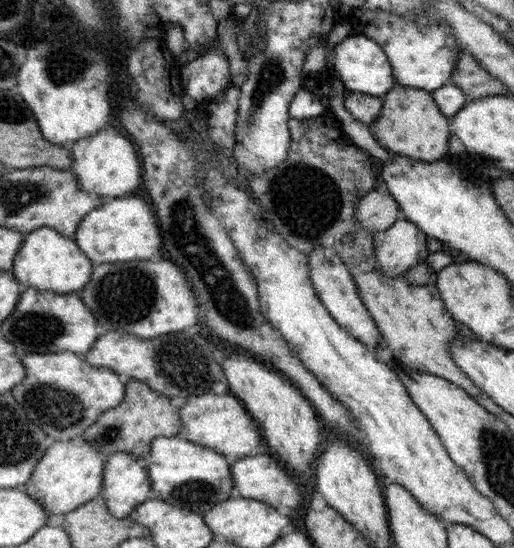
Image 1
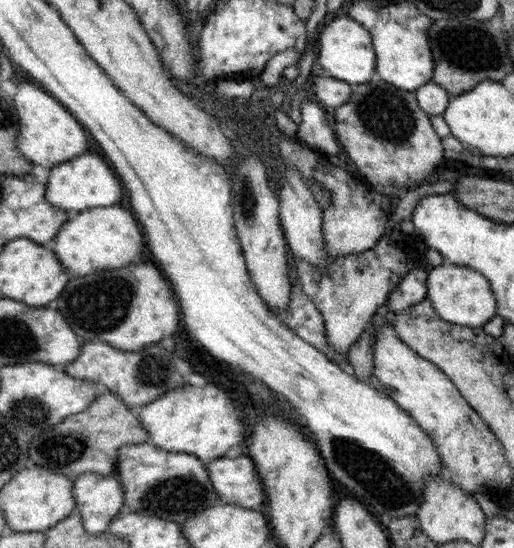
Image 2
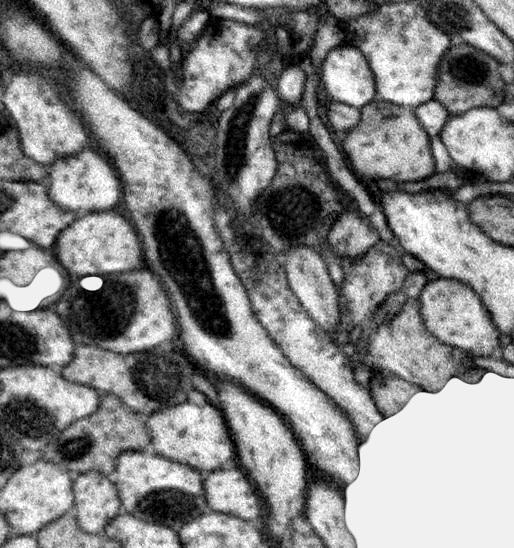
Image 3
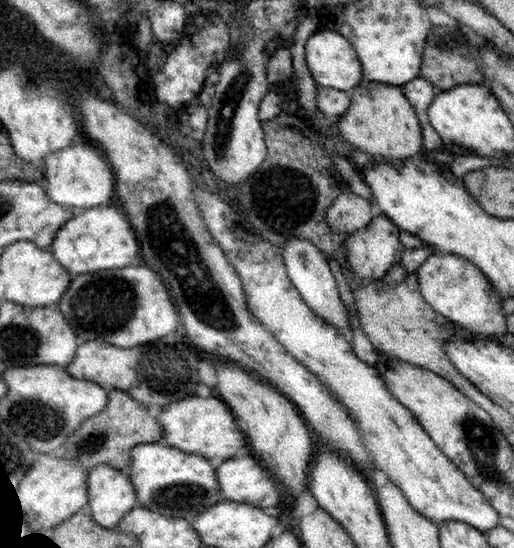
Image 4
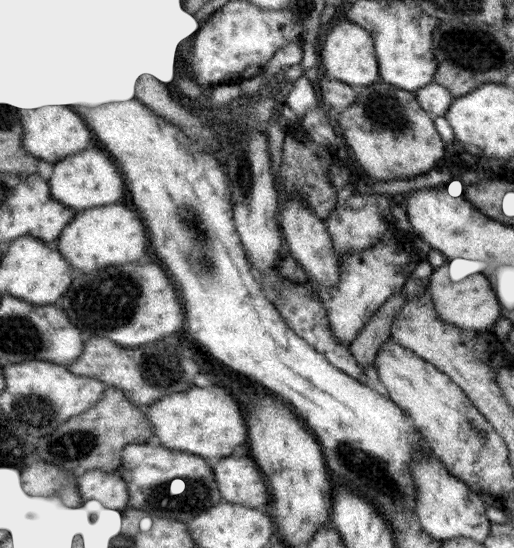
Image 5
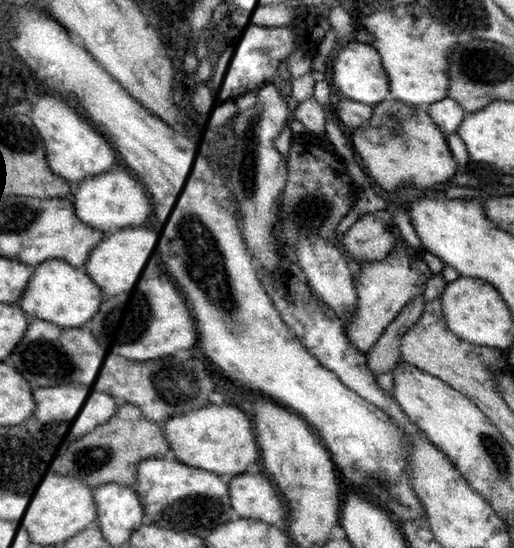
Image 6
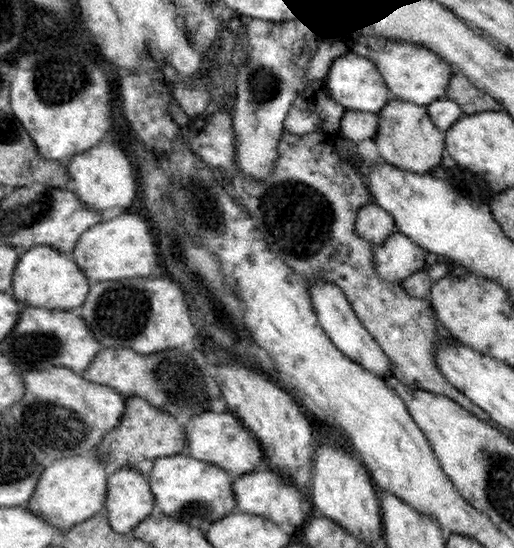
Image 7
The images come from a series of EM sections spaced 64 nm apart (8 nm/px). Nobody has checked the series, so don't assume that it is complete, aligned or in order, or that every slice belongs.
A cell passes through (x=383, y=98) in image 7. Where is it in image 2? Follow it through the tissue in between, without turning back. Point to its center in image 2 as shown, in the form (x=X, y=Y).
(x=346, y=51)

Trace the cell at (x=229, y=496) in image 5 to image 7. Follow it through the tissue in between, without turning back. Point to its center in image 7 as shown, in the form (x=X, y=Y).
(x=265, y=495)

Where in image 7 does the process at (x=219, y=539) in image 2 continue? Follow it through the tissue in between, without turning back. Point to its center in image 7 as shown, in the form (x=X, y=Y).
(x=255, y=540)

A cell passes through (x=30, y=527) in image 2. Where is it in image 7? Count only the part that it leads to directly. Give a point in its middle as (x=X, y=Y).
(x=74, y=488)

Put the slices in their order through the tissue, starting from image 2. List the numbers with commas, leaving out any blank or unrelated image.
2, 5, 6, 3, 4, 1, 7

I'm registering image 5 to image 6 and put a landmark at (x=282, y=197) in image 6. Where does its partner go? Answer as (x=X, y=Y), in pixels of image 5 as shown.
(x=277, y=182)

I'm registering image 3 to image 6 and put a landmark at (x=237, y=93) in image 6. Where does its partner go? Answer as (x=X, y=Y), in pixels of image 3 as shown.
(x=224, y=91)

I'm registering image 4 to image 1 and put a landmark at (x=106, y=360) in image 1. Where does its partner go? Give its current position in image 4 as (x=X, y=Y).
(x=91, y=368)

